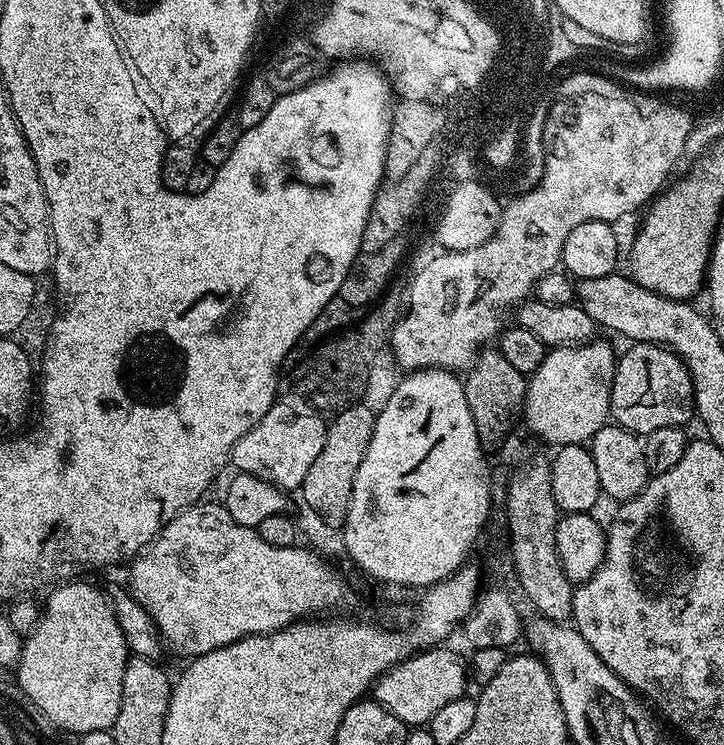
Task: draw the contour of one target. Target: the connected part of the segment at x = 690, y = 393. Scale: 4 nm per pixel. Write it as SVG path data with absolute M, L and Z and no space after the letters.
M636 342L628 346L625 352L619 353L610 402L612 403L610 416L615 423L630 432L647 434L654 430L662 430L666 426L678 428L687 425L687 420L693 419L696 411L696 392L692 389L692 375L688 372L688 365L675 352L655 342L651 344Z

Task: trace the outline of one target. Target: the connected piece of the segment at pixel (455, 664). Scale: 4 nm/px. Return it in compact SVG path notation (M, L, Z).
M433 646L417 652L415 656L407 656L383 672L372 685L370 696L403 724L424 726L434 718L434 714L438 714L438 710L442 710L442 706L450 706L450 702L465 695L464 676L466 680L465 657L463 660L448 646Z

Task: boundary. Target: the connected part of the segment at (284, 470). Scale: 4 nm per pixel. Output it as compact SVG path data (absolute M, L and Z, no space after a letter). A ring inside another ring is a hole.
M273 403L261 420L249 432L242 434L242 438L238 438L230 463L239 472L269 480L278 488L299 489L306 478L306 470L310 470L310 462L318 458L324 445L326 420L315 411L299 412L288 404L280 403Z

